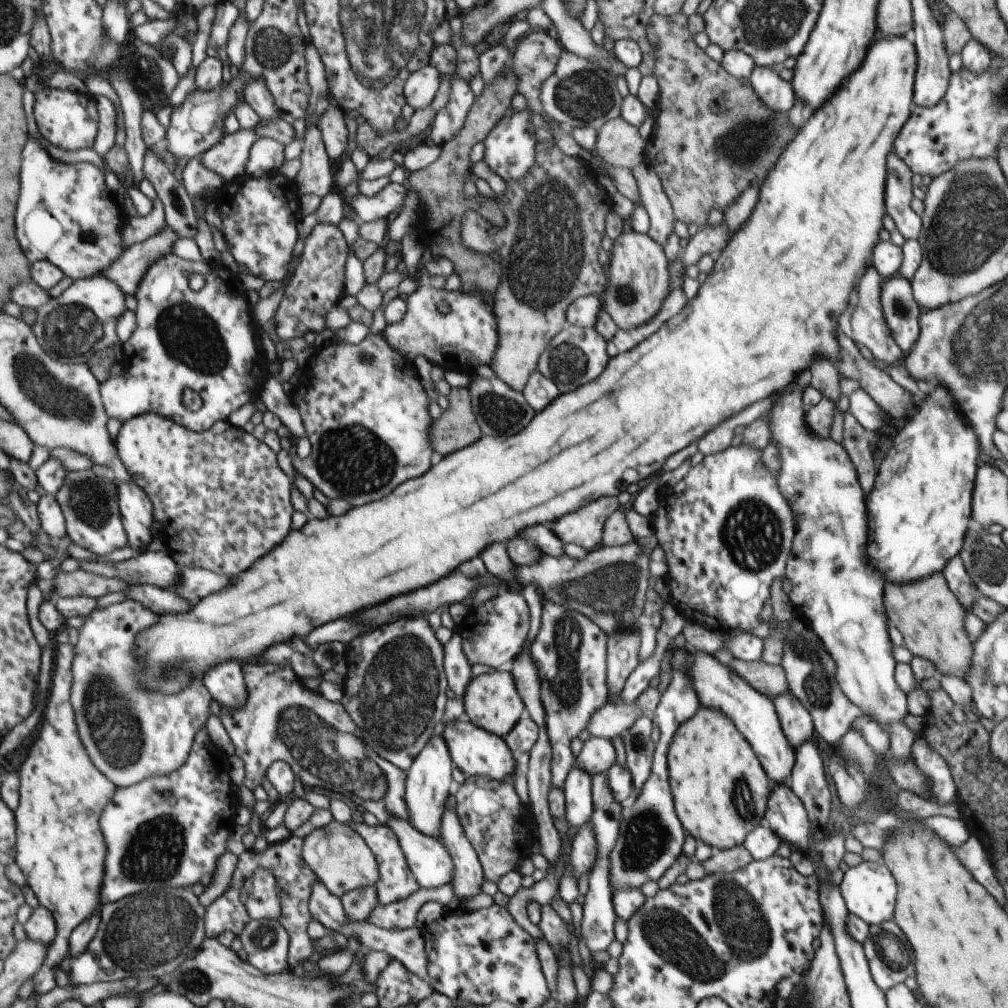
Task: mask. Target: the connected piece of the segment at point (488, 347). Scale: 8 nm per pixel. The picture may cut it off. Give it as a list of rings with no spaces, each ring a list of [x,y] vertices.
[[[421,283],[406,299],[406,314],[397,324],[387,324],[381,336],[390,348],[407,359],[425,356],[434,366],[473,375],[476,366],[488,366],[498,346],[496,316],[480,292],[449,292]]]

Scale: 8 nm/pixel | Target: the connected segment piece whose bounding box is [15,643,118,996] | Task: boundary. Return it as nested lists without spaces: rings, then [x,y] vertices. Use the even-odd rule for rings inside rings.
[[[57,644],[54,646],[53,669],[51,672],[51,688],[46,698],[46,707],[42,714],[42,730],[40,736],[34,736],[34,746],[20,768],[20,806],[16,810],[16,820],[20,816],[20,828],[16,824],[16,857],[15,862],[26,877],[27,884],[34,892],[39,905],[44,906],[54,916],[56,937],[48,947],[48,956],[40,970],[34,974],[34,993],[39,996],[57,987],[56,968],[61,966],[70,951],[71,933],[84,920],[100,908],[100,888],[104,880],[104,858],[106,858],[106,842],[100,830],[100,814],[104,806],[116,792],[112,784],[96,766],[90,762],[80,736],[78,736],[78,722],[74,722],[74,708],[70,704],[70,688],[72,688],[72,660],[75,648],[72,644]]]

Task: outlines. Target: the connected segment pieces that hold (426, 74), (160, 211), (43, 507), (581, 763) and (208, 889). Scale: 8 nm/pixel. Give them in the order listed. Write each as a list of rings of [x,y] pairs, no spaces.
[[[428,65],[409,74],[404,80],[404,99],[414,109],[426,109],[431,106],[440,88],[442,75],[434,66]]]
[[[156,198],[152,204],[152,212],[148,216],[130,218],[128,226],[124,226],[124,234],[122,234],[124,248],[144,242],[150,236],[156,236],[164,226],[166,226],[164,206],[160,198]]]
[[[54,495],[40,496],[40,500],[36,503],[36,510],[43,534],[48,539],[57,542],[67,534],[63,513]]]
[[[592,737],[584,742],[580,754],[575,758],[575,766],[588,772],[590,776],[607,772],[616,763],[616,750],[612,739]]]
[[[232,852],[222,854],[219,857],[210,886],[206,886],[204,892],[199,897],[199,902],[204,908],[210,906],[216,898],[220,898],[230,887],[238,859],[236,854],[232,854]]]

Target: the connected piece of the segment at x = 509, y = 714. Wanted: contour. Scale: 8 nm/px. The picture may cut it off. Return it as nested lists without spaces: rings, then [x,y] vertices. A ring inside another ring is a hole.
[[[507,668],[472,678],[463,699],[466,710],[465,719],[498,737],[510,733],[525,709],[518,695],[514,678],[512,678],[512,674]]]

